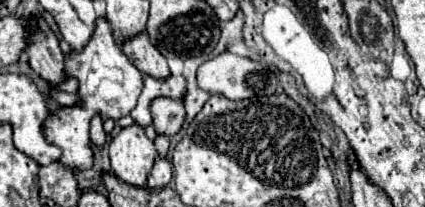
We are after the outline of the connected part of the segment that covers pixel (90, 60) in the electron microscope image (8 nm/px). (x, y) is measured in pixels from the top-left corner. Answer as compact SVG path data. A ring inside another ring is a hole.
M97 17L95 31L89 39L89 43L81 51L69 51L65 53L65 77L77 79L79 89L77 97L79 103L69 107L69 113L65 113L65 107L59 107L57 111L49 113L43 123L43 135L47 143L59 147L63 151L61 163L73 173L79 173L83 169L91 169L93 165L93 149L89 145L89 123L95 115L105 119L121 119L133 111L137 105L137 99L143 89L143 75L139 69L127 59L127 55L121 51L121 47L115 43L111 35L111 27L105 17Z

